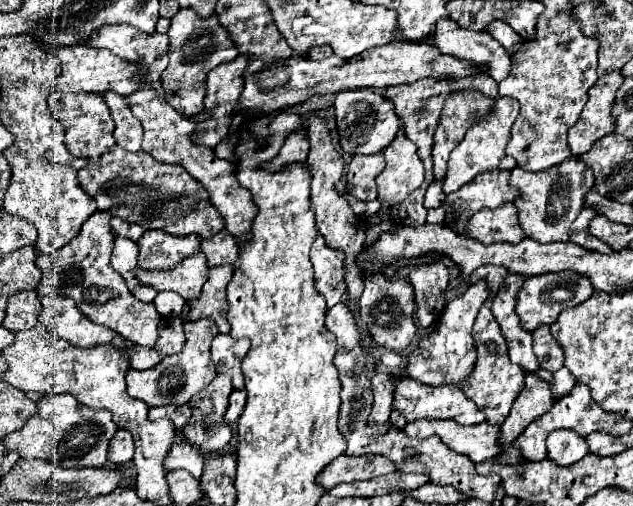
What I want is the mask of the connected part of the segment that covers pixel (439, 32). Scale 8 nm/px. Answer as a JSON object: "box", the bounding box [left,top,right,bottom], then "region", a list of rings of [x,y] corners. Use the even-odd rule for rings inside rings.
{"box":[433,17,511,83],"region":[[[449,17],[439,19],[433,41],[441,53],[453,55],[457,59],[473,61],[477,65],[487,65],[489,75],[497,83],[503,77],[507,77],[511,69],[511,57],[497,39],[493,39],[489,33],[461,29]]]}

